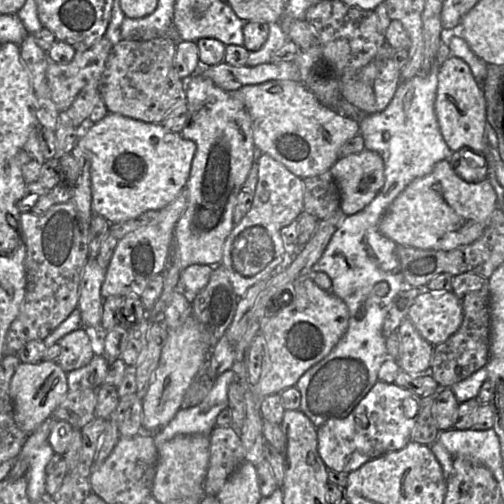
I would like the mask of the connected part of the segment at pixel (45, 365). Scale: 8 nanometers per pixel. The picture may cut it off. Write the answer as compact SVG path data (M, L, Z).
M57 362L21 363L10 382L10 397L17 426L27 435L35 431L63 401L68 393L67 373Z

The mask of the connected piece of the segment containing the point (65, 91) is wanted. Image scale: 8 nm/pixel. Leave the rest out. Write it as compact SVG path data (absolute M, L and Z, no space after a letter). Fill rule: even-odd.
M104 34L90 48L76 51L70 63L49 62L46 78L50 97L59 112L69 109L89 82L100 81L113 46Z

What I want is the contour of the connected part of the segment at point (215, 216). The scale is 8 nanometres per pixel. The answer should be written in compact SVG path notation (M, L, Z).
M199 70L185 82L188 115L180 134L184 139L194 141L197 148L186 184L187 208L175 226L175 239L180 252L182 270L193 264L221 265L224 242L235 226L233 212L237 196L257 160L258 152L252 136L250 115L240 100L215 85Z

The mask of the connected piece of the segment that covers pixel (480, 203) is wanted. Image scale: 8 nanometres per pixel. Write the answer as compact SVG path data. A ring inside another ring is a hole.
M441 160L428 175L413 180L394 199L379 223L379 231L397 245L424 250L450 251L477 240L497 207L497 195L489 179L468 183L455 173L449 160Z

